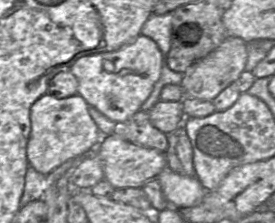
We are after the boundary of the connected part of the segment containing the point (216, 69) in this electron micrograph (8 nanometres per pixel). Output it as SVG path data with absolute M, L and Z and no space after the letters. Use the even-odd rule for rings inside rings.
M228 36L215 50L190 66L182 77L184 97L212 101L239 78L247 62L247 43Z

